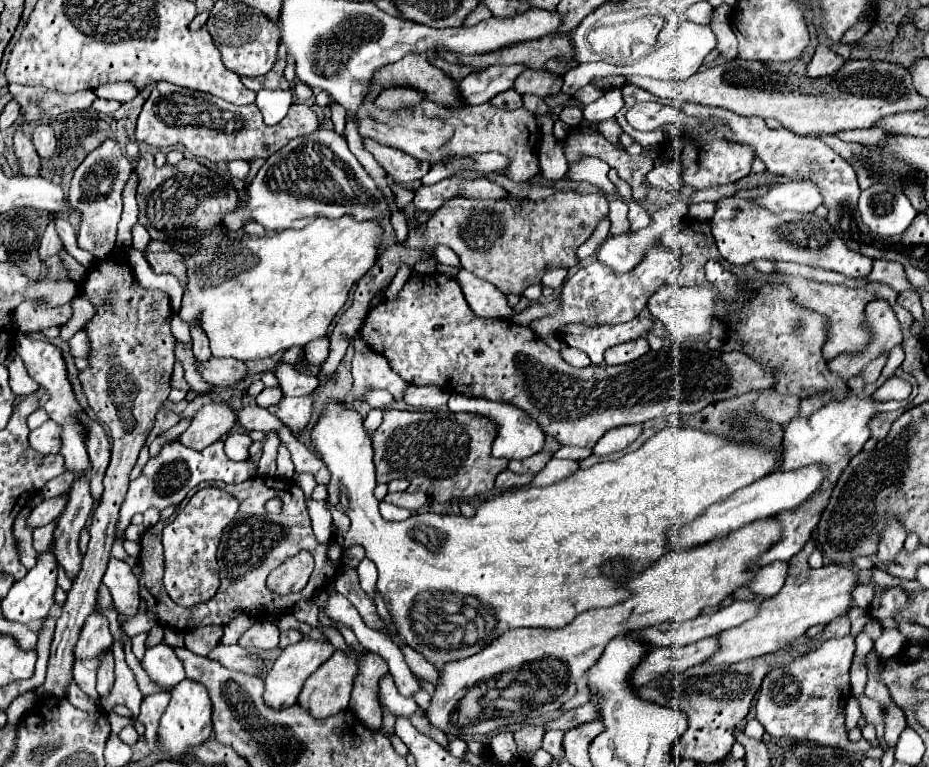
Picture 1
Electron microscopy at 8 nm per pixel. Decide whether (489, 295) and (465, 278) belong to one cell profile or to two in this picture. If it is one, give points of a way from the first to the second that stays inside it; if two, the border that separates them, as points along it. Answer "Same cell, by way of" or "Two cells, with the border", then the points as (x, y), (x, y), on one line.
Same cell, by way of (475, 292)

